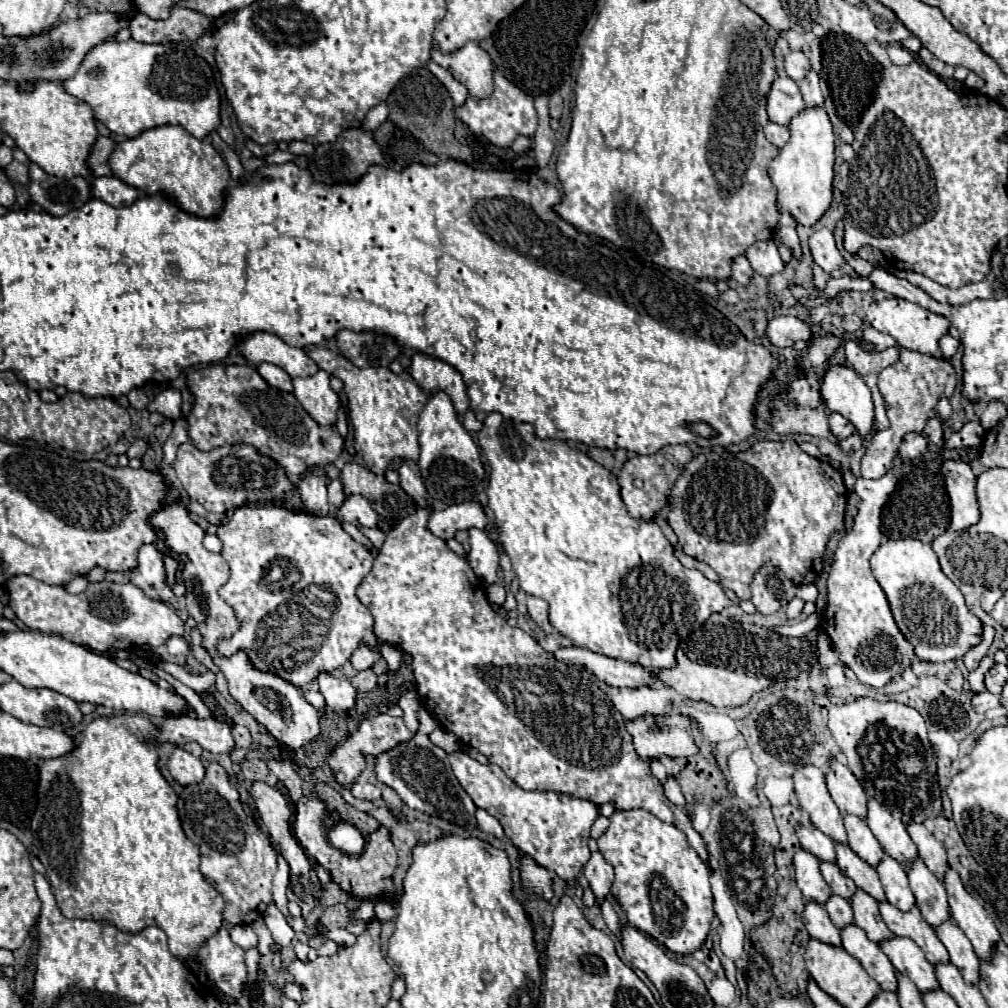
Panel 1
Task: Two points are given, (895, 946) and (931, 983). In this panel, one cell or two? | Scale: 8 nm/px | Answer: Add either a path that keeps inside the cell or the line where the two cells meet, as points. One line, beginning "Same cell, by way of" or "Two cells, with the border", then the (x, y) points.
Same cell, by way of (906, 957), (929, 982)

